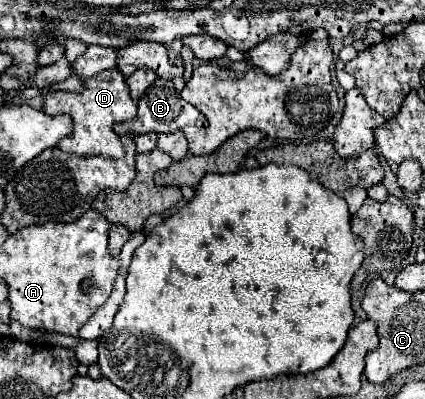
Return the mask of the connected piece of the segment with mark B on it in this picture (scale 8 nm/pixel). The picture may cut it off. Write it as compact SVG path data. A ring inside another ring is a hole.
M156 78L154 84L140 96L138 114L130 124L130 134L172 134L184 130L188 124L206 126L206 118L194 106L180 98L172 82Z

